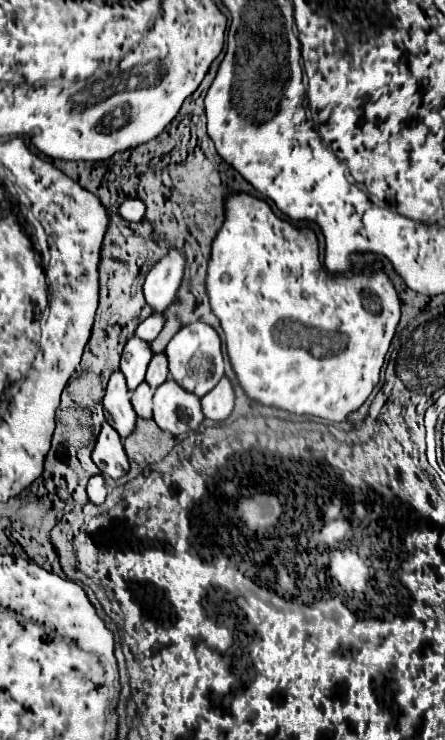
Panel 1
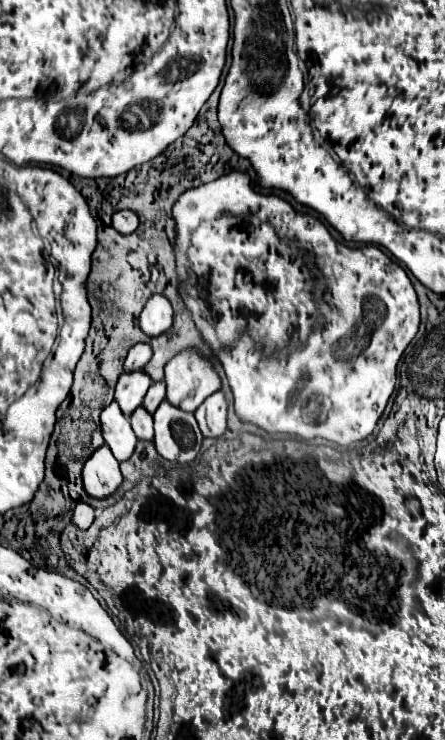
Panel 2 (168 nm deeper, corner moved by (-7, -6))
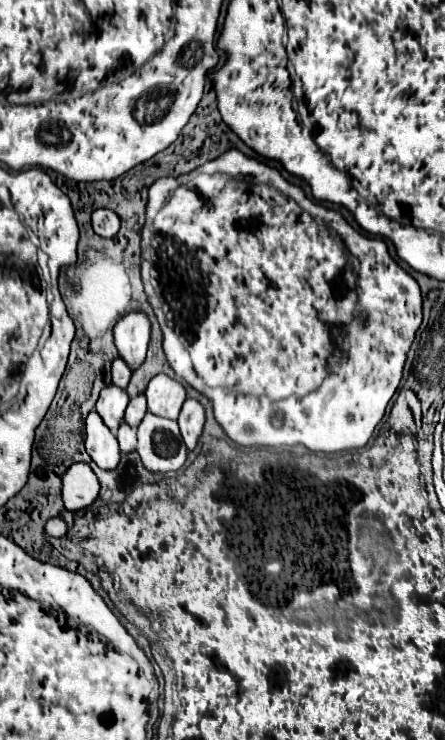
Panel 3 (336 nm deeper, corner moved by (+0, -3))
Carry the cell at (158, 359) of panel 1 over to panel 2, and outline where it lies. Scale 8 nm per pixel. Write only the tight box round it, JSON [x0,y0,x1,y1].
[143,380,165,414]

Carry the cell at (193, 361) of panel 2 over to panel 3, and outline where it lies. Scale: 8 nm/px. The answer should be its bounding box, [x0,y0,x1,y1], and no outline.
[146,375,186,419]

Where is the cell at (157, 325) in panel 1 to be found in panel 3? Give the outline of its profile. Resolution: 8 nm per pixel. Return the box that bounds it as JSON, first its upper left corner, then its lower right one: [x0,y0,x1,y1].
[112,357,130,389]

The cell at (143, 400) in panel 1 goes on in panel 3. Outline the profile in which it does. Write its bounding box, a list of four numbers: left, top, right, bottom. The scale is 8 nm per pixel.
[118,423,136,453]

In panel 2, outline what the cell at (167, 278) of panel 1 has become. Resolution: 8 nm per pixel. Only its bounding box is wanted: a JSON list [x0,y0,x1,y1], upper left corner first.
[139,294,173,336]

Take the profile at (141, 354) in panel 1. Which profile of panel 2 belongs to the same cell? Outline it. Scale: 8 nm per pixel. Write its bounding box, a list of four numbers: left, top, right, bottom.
[115,370,153,414]

